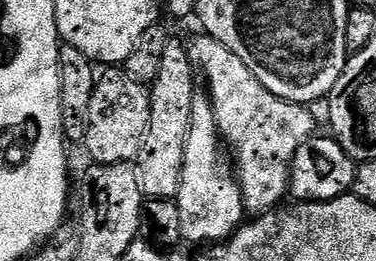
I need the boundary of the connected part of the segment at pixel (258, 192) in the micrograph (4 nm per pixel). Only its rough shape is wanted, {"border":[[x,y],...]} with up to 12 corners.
{"border":[[214,37],[188,42],[245,208],[272,213],[314,136]]}

